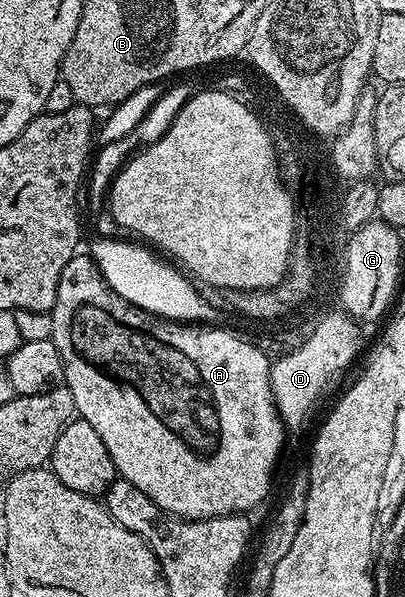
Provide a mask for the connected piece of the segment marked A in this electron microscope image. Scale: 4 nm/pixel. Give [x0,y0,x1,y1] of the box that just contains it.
[49,253,285,519]

